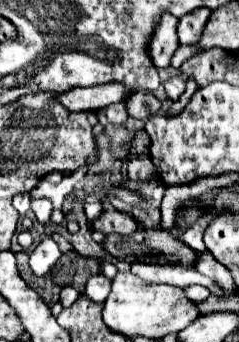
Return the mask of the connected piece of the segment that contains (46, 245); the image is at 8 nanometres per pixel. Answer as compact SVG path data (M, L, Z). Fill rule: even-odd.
M45 237L29 255L29 265L38 277L47 275L61 257L59 247L51 237Z

